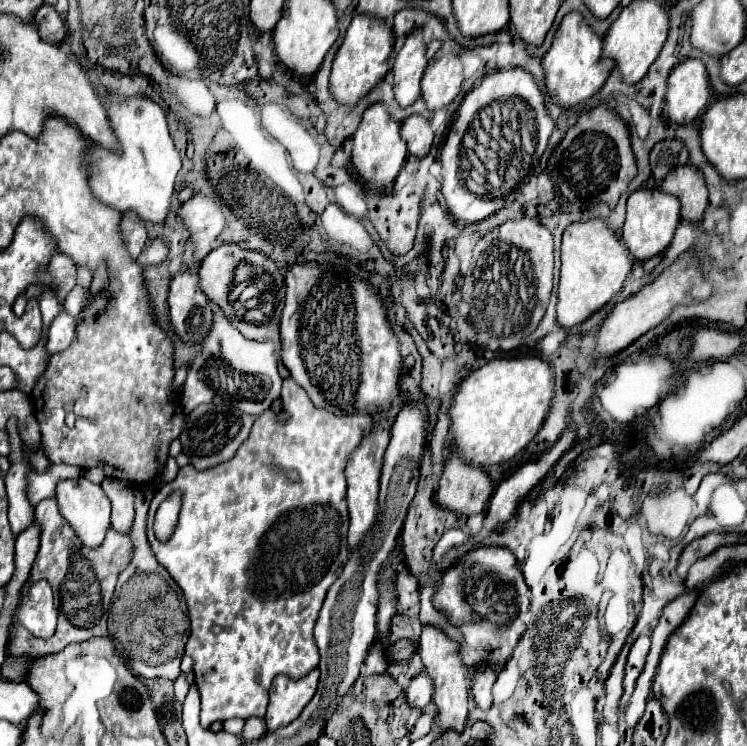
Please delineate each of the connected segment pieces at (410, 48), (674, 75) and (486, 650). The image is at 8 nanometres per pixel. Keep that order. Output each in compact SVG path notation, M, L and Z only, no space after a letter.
M415 30L415 32L407 34L405 44L401 46L401 50L395 56L393 92L395 92L397 104L401 104L403 108L413 104L421 96L419 84L421 84L423 72L427 68L425 50L427 50L427 44L423 40L423 34L421 34L421 30Z
M687 58L669 76L665 110L669 120L677 124L689 124L707 106L709 78L701 60Z
M483 546L467 552L441 576L435 604L445 610L451 624L463 632L459 650L465 666L471 668L483 662L503 664L523 634L517 630L517 616L525 616L527 612L529 588L515 556L507 548Z

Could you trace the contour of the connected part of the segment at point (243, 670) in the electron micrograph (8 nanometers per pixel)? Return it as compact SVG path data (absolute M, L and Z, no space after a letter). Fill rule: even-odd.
M291 378L283 380L281 400L283 400L283 408L285 408L285 414L287 414L283 424L281 424L281 420L277 420L277 414L273 414L273 412L259 414L255 424L253 424L253 432L249 434L249 440L245 440L245 444L241 444L241 448L237 450L237 454L231 460L227 460L225 464L217 464L217 466L213 466L205 472L197 472L191 464L183 466L173 482L163 484L159 488L159 492L151 500L149 514L147 514L147 538L149 538L151 550L155 552L157 560L167 568L171 578L179 584L179 588L183 590L185 600L187 600L187 608L189 608L189 614L191 614L191 634L189 634L189 640L187 640L187 646L185 646L185 654L193 658L195 684L197 684L199 694L201 694L201 726L203 728L209 728L217 720L219 722L225 722L229 718L247 720L251 716L263 718L265 710L267 710L267 702L269 702L269 688L271 688L271 682L273 682L275 676L287 674L289 678L297 680L297 678L305 676L307 672L311 672L313 668L317 668L319 652L317 652L317 646L315 646L315 640L313 640L313 626L315 626L315 620L317 620L319 610L323 606L325 592L341 576L345 562L349 560L345 468L349 456L353 454L357 444L363 440L365 432L373 430L371 416L361 416L361 414L353 414L353 416L341 414L341 416L337 416L337 414L331 414L331 412L321 412L321 410L313 408L309 396L305 396L303 388L297 386ZM291 470L295 470L299 474L299 480L291 480L287 476ZM171 490L183 492L183 506L181 506L181 512L179 512L179 524L177 524L175 534L171 536L169 542L159 542L153 534L153 518L155 518L159 504L171 494Z

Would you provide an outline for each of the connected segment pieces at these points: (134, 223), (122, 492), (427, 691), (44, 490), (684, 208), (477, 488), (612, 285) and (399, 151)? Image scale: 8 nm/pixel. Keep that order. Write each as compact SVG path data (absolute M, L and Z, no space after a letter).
M125 212L123 214L121 230L123 230L123 240L125 240L127 248L141 248L147 240L147 230L141 224L141 220L137 218L135 212Z
M103 480L103 490L107 498L113 504L111 512L111 528L117 532L127 534L133 526L135 518L135 496L133 496L133 486L125 484L123 480Z
M421 672L419 676L415 676L407 688L407 702L415 708L425 708L431 702L433 696L433 680L427 676L427 672Z
M52 464L45 472L31 472L29 490L27 490L31 504L37 504L37 500L41 500L41 498L53 496L59 480L78 479L82 473L79 467L66 464Z
M689 164L675 168L665 176L665 180L661 182L661 188L669 194L679 196L683 220L691 220L691 222L701 220L709 200L707 200L705 178L697 168Z
M449 454L439 486L439 506L457 514L479 514L487 510L493 484L479 466L467 464L459 454Z
M601 216L573 222L563 232L561 244L561 280L557 300L557 322L563 328L573 328L585 322L593 312L603 308L623 286L631 272L633 256L623 238L613 232Z
M383 102L371 104L361 118L359 128L353 134L353 154L351 162L355 170L365 178L365 180L375 180L377 188L383 188L387 182L393 182L397 172L401 170L403 162L407 158L407 142L401 138L401 122L397 122L387 106Z

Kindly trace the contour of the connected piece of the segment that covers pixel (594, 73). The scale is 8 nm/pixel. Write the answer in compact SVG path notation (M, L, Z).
M579 12L565 14L553 36L551 48L543 56L545 82L551 94L551 100L565 108L581 104L605 84L613 66L615 62L603 54L603 38L591 30L587 20Z

